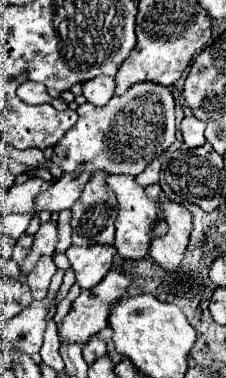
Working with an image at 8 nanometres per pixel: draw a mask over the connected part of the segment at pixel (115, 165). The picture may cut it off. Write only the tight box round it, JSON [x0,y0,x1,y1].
[51,82,175,178]

